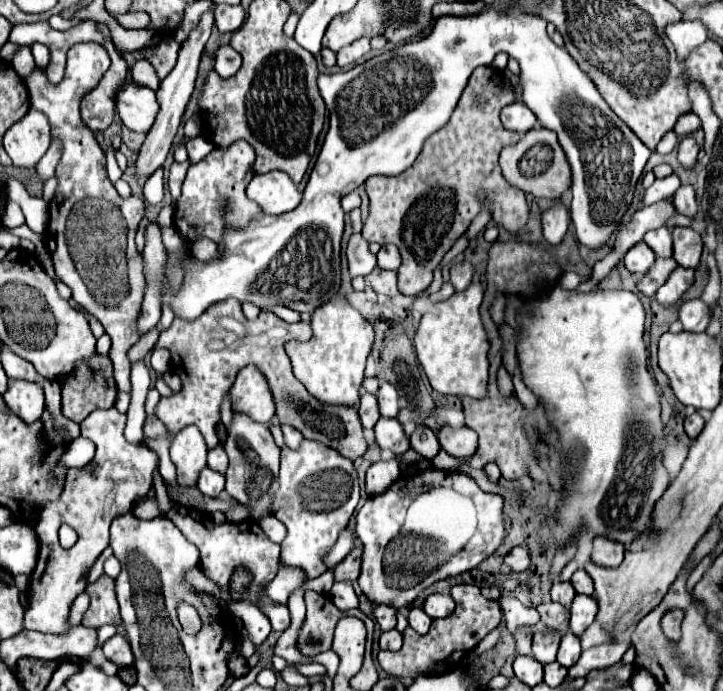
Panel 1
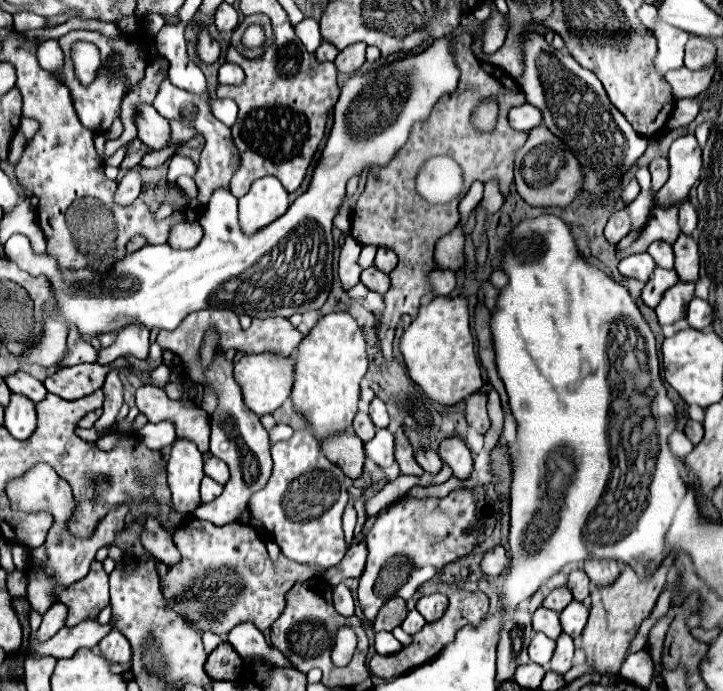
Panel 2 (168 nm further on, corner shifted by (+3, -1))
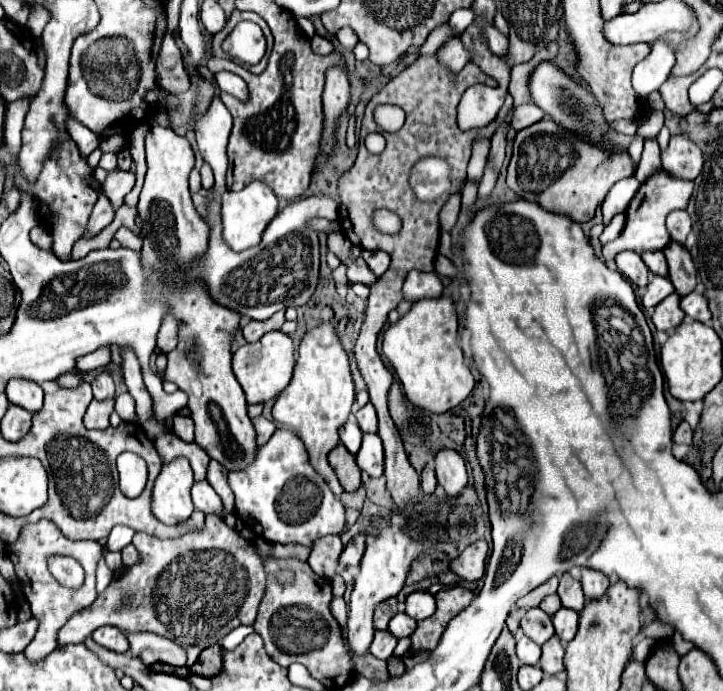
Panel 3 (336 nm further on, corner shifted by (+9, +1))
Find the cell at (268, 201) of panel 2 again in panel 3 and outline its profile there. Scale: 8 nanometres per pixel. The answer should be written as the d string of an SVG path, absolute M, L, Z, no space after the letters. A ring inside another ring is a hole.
M253 180L241 192L225 192L221 200L223 200L221 212L223 212L223 238L225 238L225 242L235 252L257 246L263 230L277 214L277 196L273 194L273 190L269 190L269 186L265 182Z

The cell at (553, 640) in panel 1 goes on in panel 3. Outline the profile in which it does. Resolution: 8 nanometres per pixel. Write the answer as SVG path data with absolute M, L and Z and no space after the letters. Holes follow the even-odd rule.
M521 636L517 640L517 656L521 660L521 664L529 664L529 666L537 666L539 658L541 658L541 646L533 644L531 638Z

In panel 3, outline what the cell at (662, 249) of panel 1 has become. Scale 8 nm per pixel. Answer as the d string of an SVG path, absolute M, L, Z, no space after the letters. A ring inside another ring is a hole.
M655 250L655 252L645 252L641 254L643 262L647 264L647 268L653 272L653 274L659 274L659 276L667 276L667 260L663 256L661 250Z

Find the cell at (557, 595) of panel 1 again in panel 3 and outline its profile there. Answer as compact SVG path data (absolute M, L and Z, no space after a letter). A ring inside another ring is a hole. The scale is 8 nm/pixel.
M553 594L553 596L547 596L547 598L543 598L543 602L539 604L539 608L541 610L545 610L549 616L553 616L559 608L561 608L561 602L559 602L559 596L557 594Z

